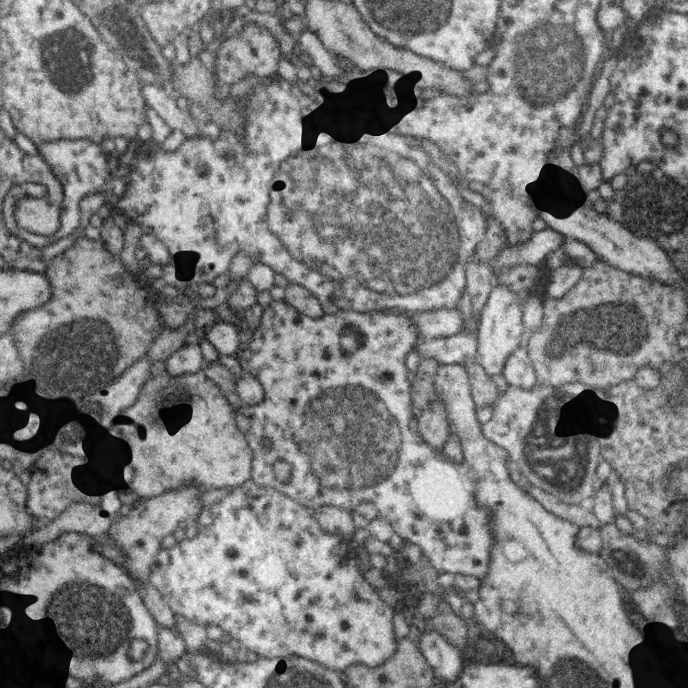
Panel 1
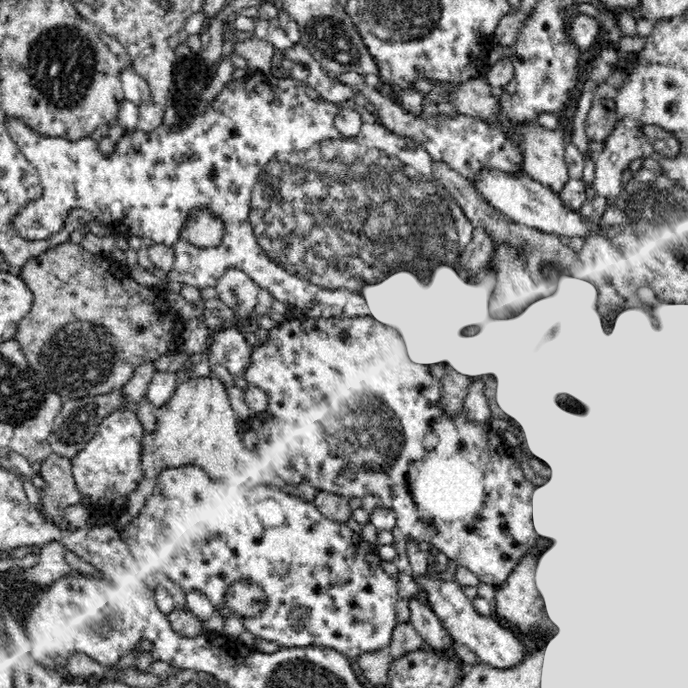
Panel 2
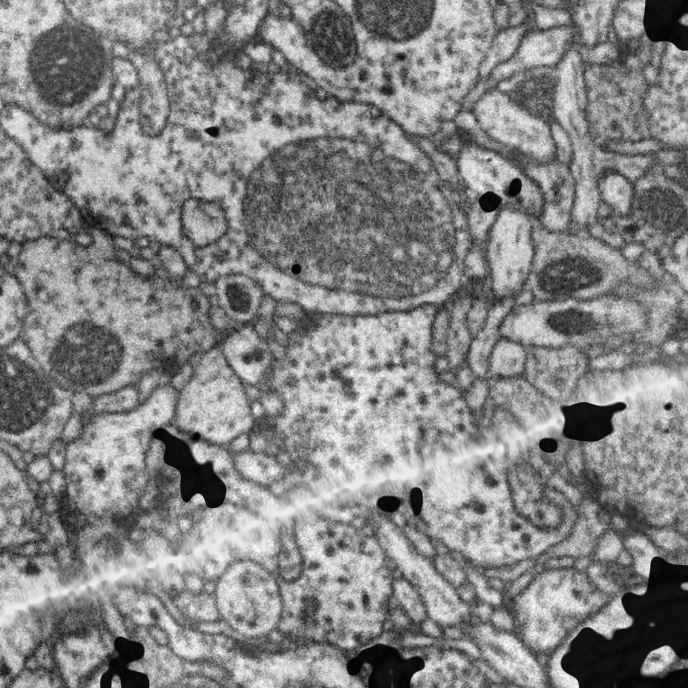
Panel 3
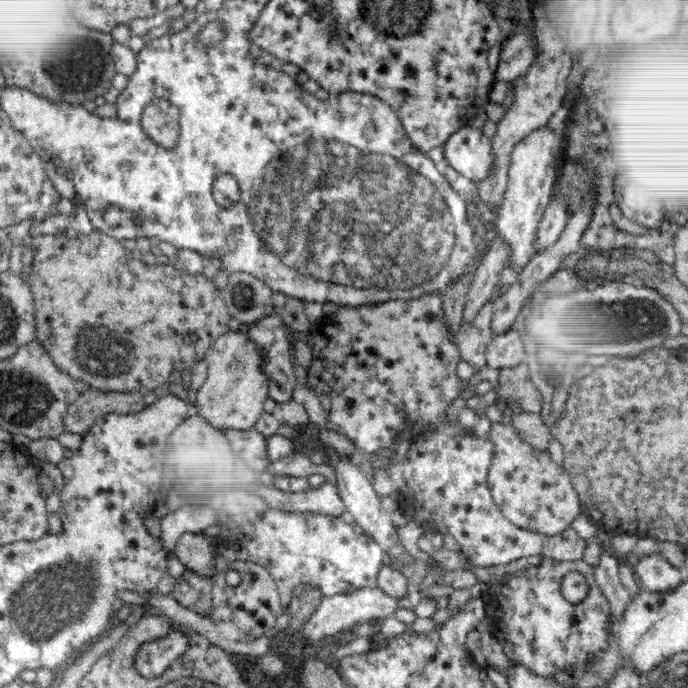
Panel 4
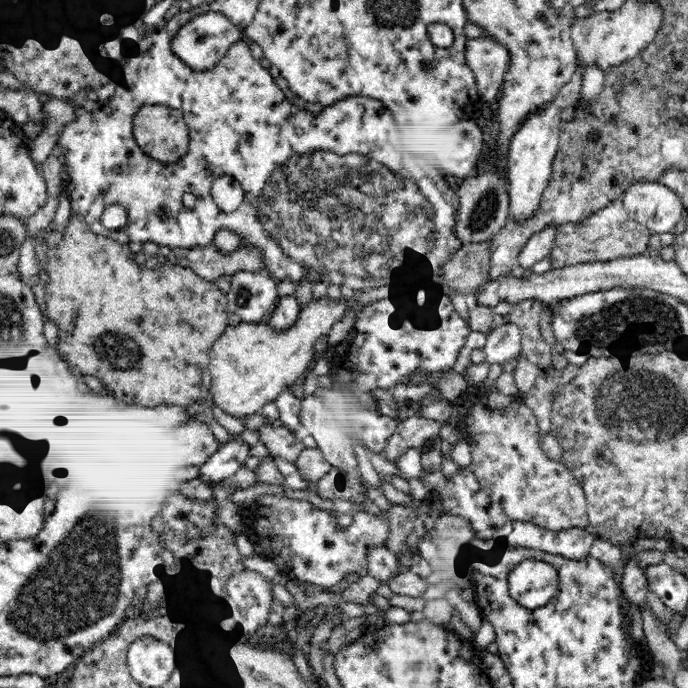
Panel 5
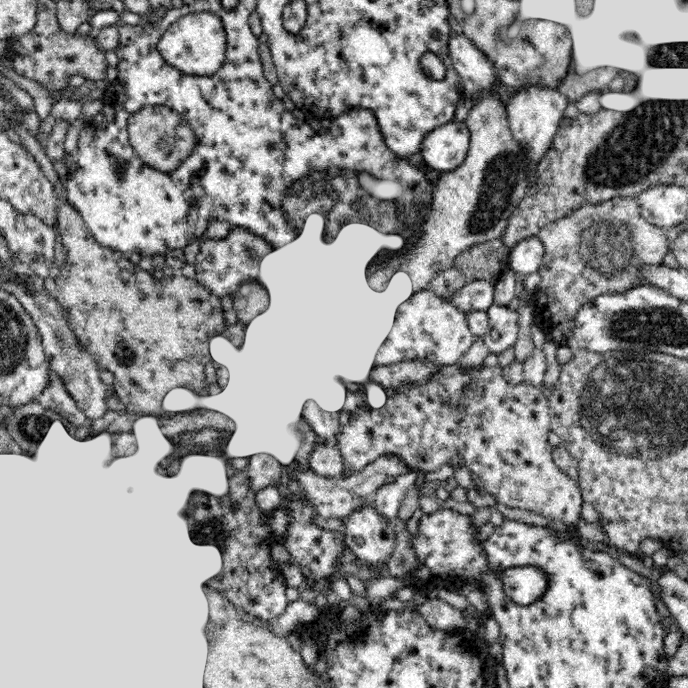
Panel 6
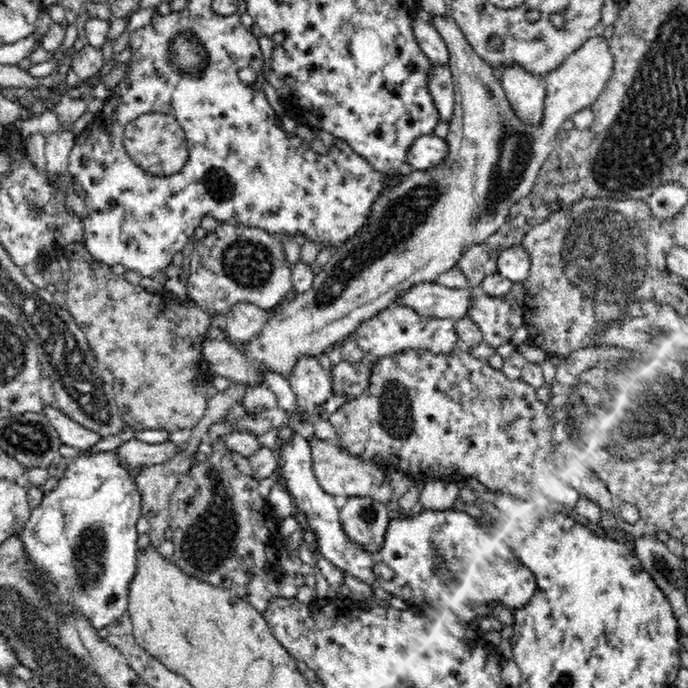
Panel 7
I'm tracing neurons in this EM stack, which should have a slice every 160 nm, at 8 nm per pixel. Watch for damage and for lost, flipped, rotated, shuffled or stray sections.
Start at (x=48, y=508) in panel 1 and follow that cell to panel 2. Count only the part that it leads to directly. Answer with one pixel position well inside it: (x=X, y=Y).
(x=62, y=491)

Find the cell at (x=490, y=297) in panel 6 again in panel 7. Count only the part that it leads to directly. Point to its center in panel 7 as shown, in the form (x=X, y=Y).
(x=432, y=300)

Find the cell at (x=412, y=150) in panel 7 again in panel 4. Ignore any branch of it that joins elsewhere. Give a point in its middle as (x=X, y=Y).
(x=470, y=152)

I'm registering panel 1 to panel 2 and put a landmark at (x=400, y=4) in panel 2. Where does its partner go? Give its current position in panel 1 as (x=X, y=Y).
(x=406, y=0)

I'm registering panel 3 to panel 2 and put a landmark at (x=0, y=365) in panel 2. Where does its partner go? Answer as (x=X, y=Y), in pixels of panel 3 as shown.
(x=0, y=363)

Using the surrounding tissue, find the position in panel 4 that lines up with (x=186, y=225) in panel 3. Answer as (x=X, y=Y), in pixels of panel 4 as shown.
(x=192, y=223)

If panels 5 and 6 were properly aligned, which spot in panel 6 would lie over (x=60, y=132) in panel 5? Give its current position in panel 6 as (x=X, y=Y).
(x=60, y=132)

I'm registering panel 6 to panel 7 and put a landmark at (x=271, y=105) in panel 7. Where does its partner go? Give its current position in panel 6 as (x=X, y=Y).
(x=277, y=99)

